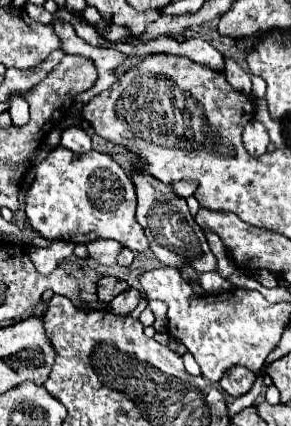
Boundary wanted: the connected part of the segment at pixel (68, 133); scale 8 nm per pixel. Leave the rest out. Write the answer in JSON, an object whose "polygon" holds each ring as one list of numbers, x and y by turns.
{"polygon":[[72,125,72,127,66,127,62,131,62,139,60,139,60,145,64,145,66,149,74,151,74,153,88,153,92,149,92,141,90,141,90,135,78,127,78,125]]}

